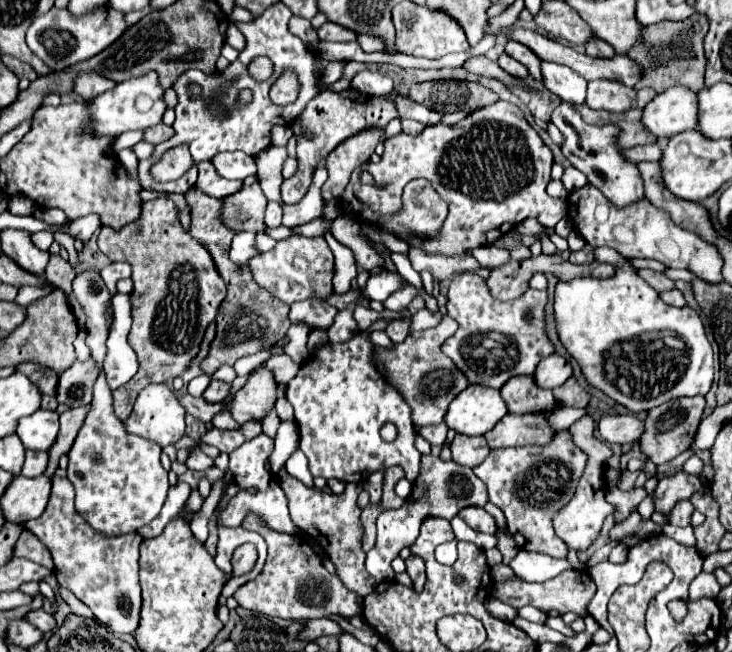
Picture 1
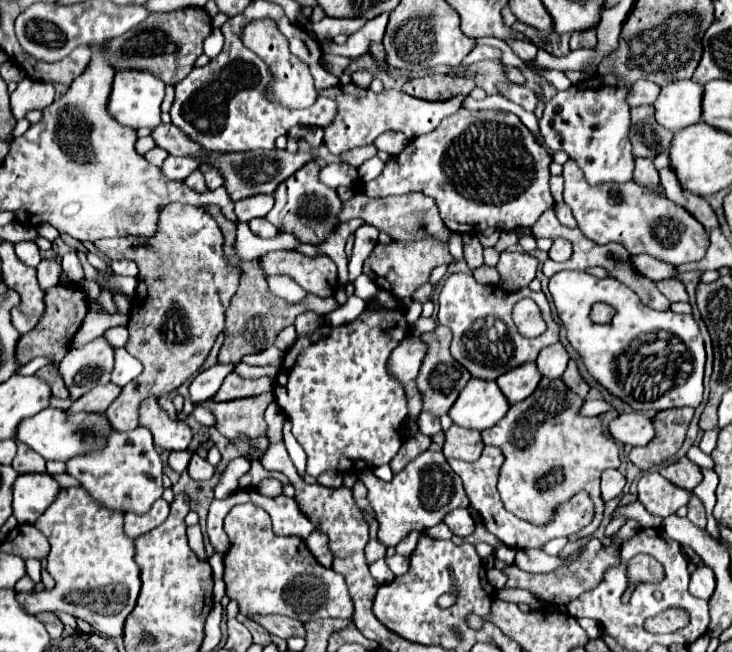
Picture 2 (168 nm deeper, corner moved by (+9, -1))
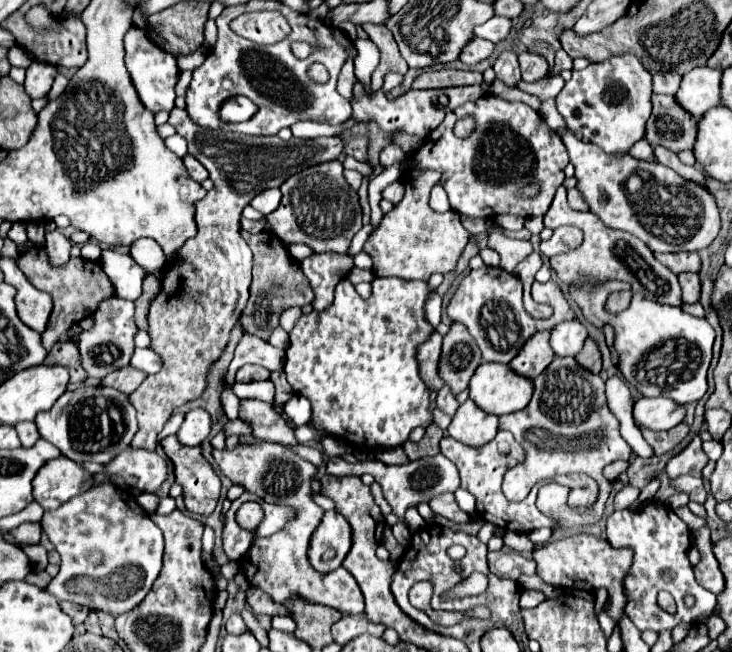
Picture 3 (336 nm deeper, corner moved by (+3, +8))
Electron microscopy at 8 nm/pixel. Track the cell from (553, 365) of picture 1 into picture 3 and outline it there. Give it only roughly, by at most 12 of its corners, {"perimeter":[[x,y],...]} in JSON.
{"perimeter":[[562,322],[552,330],[556,356],[576,356],[588,338],[582,322]]}

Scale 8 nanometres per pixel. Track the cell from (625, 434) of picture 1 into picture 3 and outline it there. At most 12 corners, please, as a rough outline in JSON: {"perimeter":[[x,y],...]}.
{"perimeter":[[666,396],[640,398],[634,418],[650,430],[670,430],[686,416]]}

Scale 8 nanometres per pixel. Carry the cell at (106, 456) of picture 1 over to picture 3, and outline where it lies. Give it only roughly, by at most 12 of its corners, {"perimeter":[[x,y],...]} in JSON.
{"perimeter":[[130,446],[106,470],[154,492],[168,476],[158,452]]}

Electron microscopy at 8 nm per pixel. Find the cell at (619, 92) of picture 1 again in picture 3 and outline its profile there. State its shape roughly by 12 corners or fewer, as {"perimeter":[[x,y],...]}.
{"perimeter":[[678,72],[654,76],[656,94],[676,94],[682,76]]}

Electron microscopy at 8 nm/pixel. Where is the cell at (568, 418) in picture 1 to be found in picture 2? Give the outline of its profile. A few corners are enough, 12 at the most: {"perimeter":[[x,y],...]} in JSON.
{"perimeter":[[584,401],[580,413],[594,417],[610,411],[606,401]]}

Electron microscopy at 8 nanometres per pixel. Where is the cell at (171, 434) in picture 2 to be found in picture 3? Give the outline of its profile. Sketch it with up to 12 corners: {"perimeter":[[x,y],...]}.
{"perimeter":[[190,410],[178,430],[186,446],[200,446],[210,434],[210,414]]}

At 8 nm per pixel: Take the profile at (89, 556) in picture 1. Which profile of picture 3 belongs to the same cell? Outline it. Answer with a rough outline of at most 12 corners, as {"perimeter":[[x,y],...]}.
{"perimeter":[[108,482],[40,526],[46,588],[120,616],[160,574],[162,532]]}

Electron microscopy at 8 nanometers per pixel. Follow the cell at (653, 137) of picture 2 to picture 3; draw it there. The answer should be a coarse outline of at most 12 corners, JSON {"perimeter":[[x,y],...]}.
{"perimeter":[[654,94],[646,140],[692,150],[698,116],[674,96]]}

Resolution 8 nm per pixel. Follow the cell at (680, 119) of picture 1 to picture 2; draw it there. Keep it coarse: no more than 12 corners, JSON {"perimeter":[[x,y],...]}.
{"perimeter":[[704,87],[660,89],[656,123],[672,133],[700,121]]}

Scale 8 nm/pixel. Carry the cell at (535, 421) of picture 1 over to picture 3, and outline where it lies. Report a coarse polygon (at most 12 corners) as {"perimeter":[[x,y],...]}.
{"perimeter":[[572,356],[534,380],[524,410],[504,414],[526,450],[502,492],[522,502],[538,480],[630,460],[600,374]]}

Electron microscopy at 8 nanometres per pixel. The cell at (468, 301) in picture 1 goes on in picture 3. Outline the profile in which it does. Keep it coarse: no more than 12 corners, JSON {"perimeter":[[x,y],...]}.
{"perimeter":[[504,268],[470,270],[448,304],[486,362],[508,364],[548,320],[522,306],[522,282]]}

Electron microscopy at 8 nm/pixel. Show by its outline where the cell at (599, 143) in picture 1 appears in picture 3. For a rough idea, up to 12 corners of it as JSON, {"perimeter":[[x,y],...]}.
{"perimeter":[[602,60],[556,96],[566,126],[608,154],[644,138],[652,74]]}

